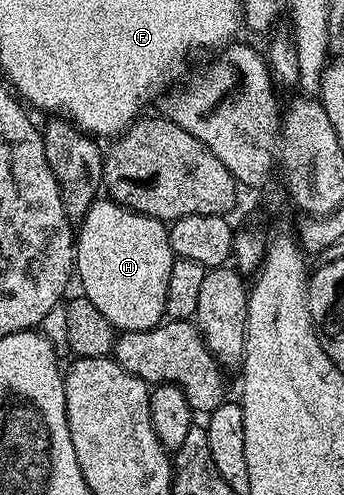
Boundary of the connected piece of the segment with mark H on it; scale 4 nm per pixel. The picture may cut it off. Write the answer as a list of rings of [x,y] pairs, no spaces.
[[[99,197],[88,208],[76,230],[76,278],[82,281],[81,293],[113,325],[115,331],[151,330],[163,321],[168,296],[168,272],[172,272],[175,257],[170,247],[167,223],[158,218],[137,214],[119,206],[109,197]]]

